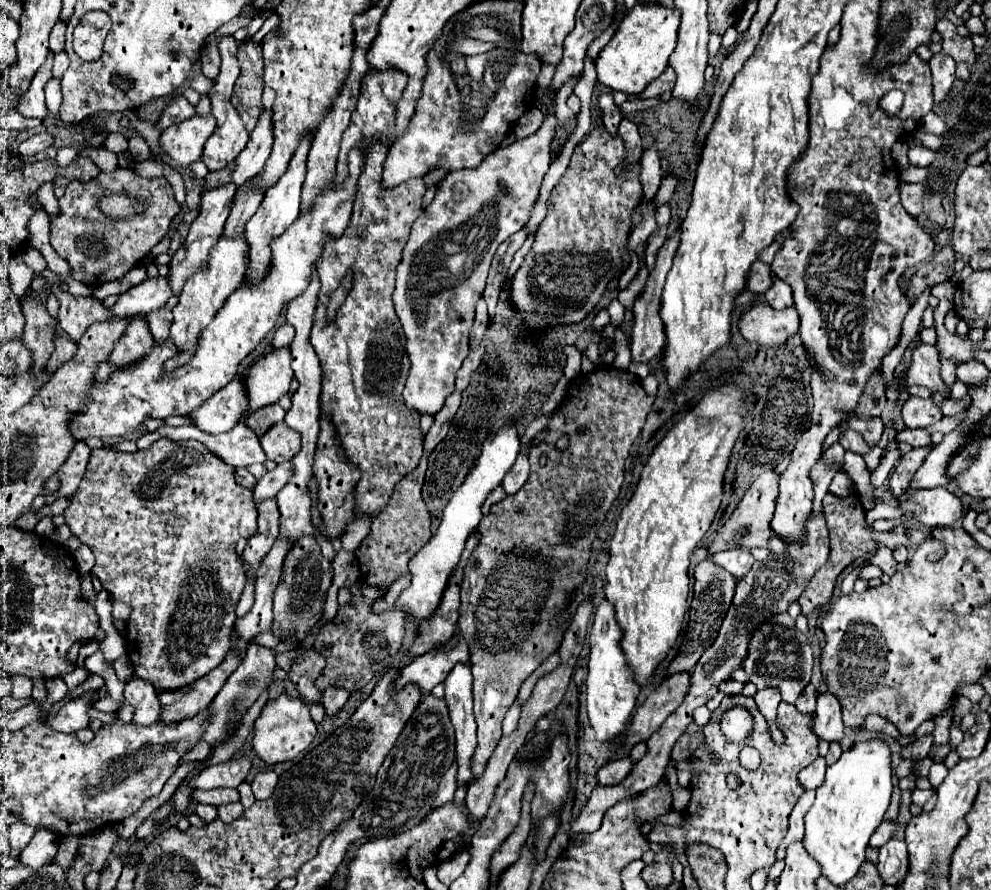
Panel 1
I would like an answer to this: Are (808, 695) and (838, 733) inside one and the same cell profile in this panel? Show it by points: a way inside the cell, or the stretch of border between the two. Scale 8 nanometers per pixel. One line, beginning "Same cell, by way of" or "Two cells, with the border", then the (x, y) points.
Two cells, with the border (812, 717), (814, 717), (816, 710), (817, 695)

